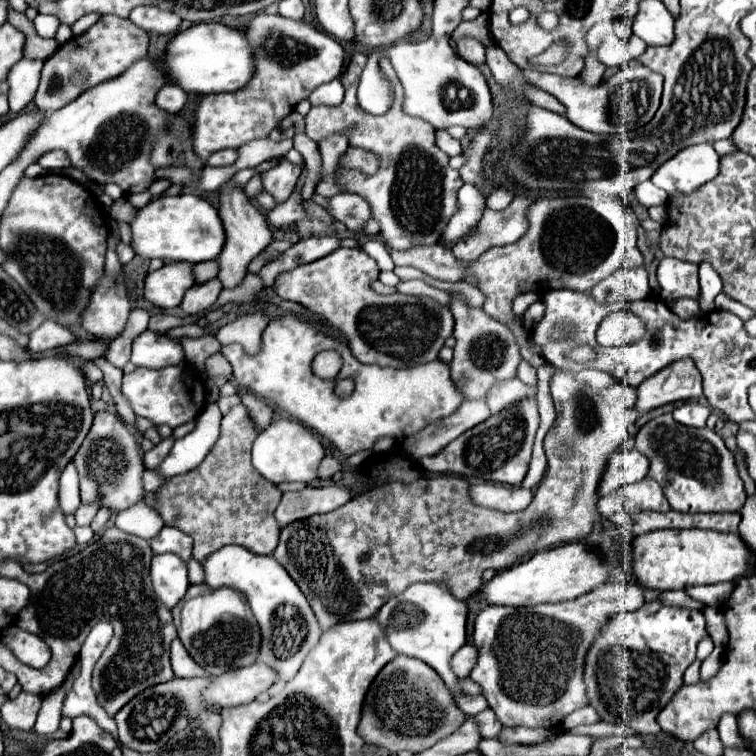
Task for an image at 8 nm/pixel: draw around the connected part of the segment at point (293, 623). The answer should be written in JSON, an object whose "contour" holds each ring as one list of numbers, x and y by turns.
{"contour":[[224,546,210,554,210,560,202,564,206,574,206,584,214,590,228,586,240,594,250,604,250,610,260,628,260,650,256,656,258,664,266,664,278,676,278,680,288,682,300,670,306,654,320,640,320,626,310,610,310,604,300,594,296,582,286,574,284,566,272,556,258,556,242,546]]}

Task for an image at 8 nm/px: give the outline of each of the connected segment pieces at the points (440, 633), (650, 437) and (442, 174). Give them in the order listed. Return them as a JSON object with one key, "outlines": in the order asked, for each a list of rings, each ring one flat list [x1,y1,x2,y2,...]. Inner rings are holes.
{"outlines":[[[418,582,408,586,402,594,390,598,374,616,374,620,380,624,380,628,384,630,390,646,404,656,410,658,418,658,422,662,426,662,428,666,432,666,442,680,446,682,446,688,452,694,452,700,458,702,460,696,464,696,464,692,460,690,460,682,462,678,458,678,452,668,450,668,450,658,456,654,456,650,460,650,466,642,466,602,464,600,456,600,446,586,442,584,426,584,426,582]],[[668,412,668,414,656,416,654,420,646,422,634,436,634,442,636,442,634,448,640,454,644,454,650,462,648,476,654,478,662,486,674,510,678,512,736,512,744,506,746,496,744,496,742,480,738,476,738,468,734,464,734,452,724,444,724,440,714,430,682,426,674,422,672,414]],[[352,52,352,58,348,62,348,68,346,72,342,74,342,84,346,88,346,96,344,96,344,102,340,106,320,106,320,108,312,108,306,116,306,134,314,140,314,142,322,142,326,136,330,134,342,134,348,138,350,146,356,146,356,148,362,148,362,150,368,150,368,152,374,152,378,156,378,162,380,162,380,168,376,174,372,176,366,176,362,174,360,170,356,168,338,168,334,172,334,178,340,186,342,192,348,192,348,194,358,194,362,196,368,204,370,204,370,210,372,210,372,218,380,224,380,236,382,236,382,242,394,250,408,250,408,248,414,248,414,246,428,246,428,244,436,244,448,224,448,220,452,218,454,210,456,210,456,192,460,190,460,186,464,184,458,170,452,170,448,166,448,156,436,146,434,142,434,126,430,126,428,122,420,120,420,118,412,118,408,114,402,112,402,94,400,90,398,92,398,100,400,102,394,102,392,108,382,114,382,116,372,116,368,112,364,112,358,102,356,102,356,82,360,80,360,72,366,64,366,56,362,52],[408,134,424,134,424,140,422,138,414,138,414,140,408,140]]]}

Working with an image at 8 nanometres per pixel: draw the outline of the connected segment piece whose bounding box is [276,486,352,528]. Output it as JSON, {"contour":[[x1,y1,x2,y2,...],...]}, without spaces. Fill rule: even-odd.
{"contour":[[340,486,304,488,298,492,286,492,276,508,278,526,286,526,294,520,302,520,314,514,328,514,330,510,344,506,352,494]]}

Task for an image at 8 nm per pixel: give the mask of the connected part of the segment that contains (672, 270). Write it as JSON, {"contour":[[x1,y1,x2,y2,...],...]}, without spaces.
{"contour":[[664,258,657,267,657,280,660,284,660,298,664,302,674,302,678,298,698,298,698,266]]}

